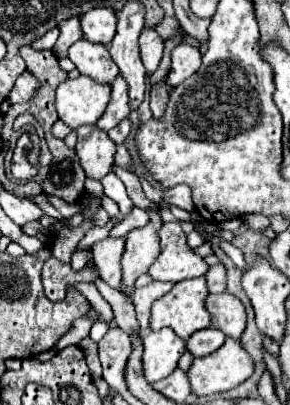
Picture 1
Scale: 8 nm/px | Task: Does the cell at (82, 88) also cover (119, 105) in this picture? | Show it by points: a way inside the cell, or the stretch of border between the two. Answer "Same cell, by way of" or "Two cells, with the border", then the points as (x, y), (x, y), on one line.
Two cells, with the border (96, 124), (97, 121), (103, 116), (103, 113), (105, 112), (105, 109), (108, 105), (108, 100), (110, 100), (111, 84)

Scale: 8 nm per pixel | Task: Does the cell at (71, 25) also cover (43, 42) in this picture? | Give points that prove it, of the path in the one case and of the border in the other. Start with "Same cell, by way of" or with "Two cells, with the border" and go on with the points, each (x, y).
Two cells, with the border (53, 50), (53, 47), (55, 46), (55, 43), (57, 42), (57, 39), (60, 35), (59, 28), (57, 27)

